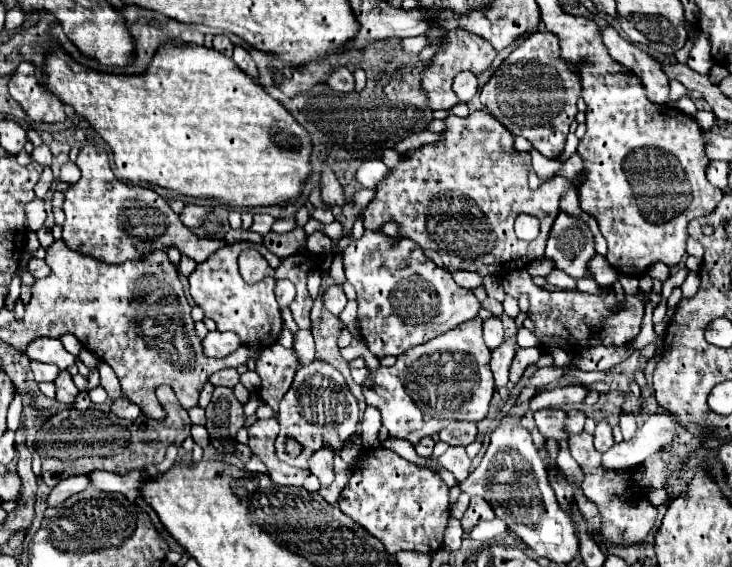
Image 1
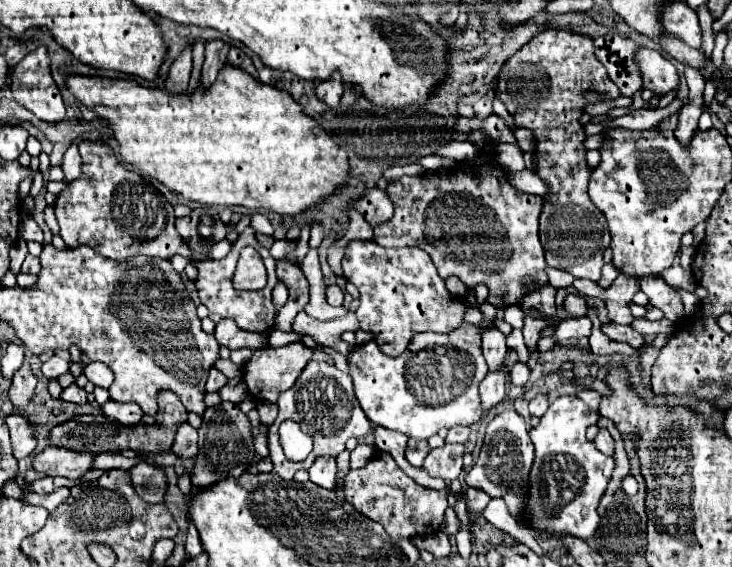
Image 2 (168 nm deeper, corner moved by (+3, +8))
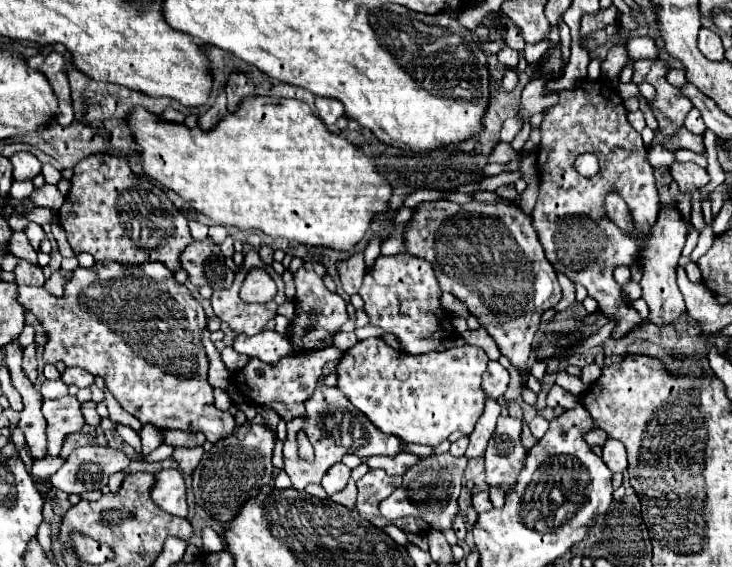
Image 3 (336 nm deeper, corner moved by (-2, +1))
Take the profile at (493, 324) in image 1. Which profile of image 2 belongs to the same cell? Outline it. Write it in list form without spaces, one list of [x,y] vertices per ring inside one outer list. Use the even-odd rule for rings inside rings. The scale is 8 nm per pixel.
[[[486,328],[482,332],[482,352],[484,352],[484,358],[490,366],[490,370],[496,370],[502,362],[504,362],[504,356],[506,356],[506,336],[496,328]]]

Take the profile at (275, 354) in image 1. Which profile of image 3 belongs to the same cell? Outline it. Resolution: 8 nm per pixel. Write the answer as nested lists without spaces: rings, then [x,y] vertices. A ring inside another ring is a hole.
[[[327,347],[321,351],[311,351],[301,357],[283,357],[277,365],[259,363],[259,359],[249,359],[249,363],[233,375],[235,385],[255,403],[255,405],[269,405],[279,413],[283,421],[291,421],[303,417],[303,403],[313,395],[317,383],[321,381],[321,369],[327,361],[339,361],[341,351],[337,347]]]

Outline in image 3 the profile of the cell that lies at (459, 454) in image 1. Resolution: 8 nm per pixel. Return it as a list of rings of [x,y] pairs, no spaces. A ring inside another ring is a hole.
[[[441,453],[441,455],[431,455],[427,459],[419,459],[405,475],[401,487],[395,489],[393,495],[385,499],[381,507],[381,513],[393,521],[399,517],[421,517],[427,521],[433,529],[445,531],[453,527],[453,519],[457,515],[457,499],[461,493],[461,479],[463,471],[467,467],[465,457],[453,457],[451,453]]]

